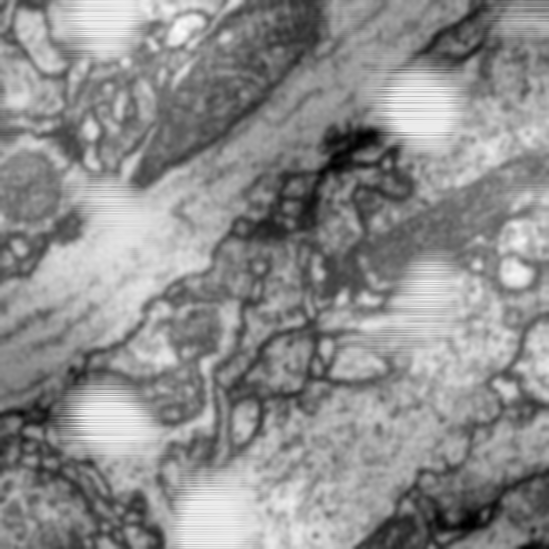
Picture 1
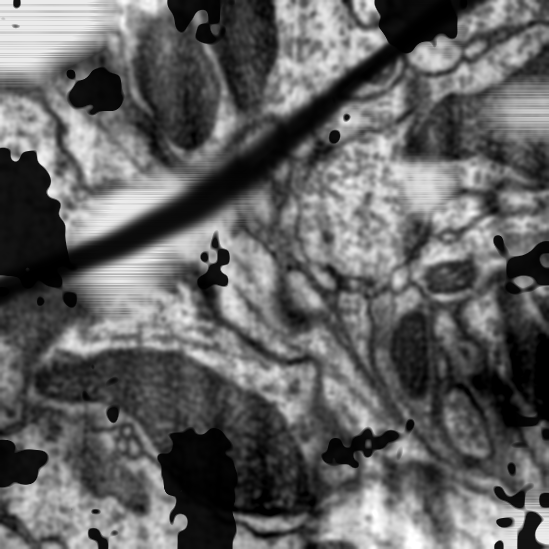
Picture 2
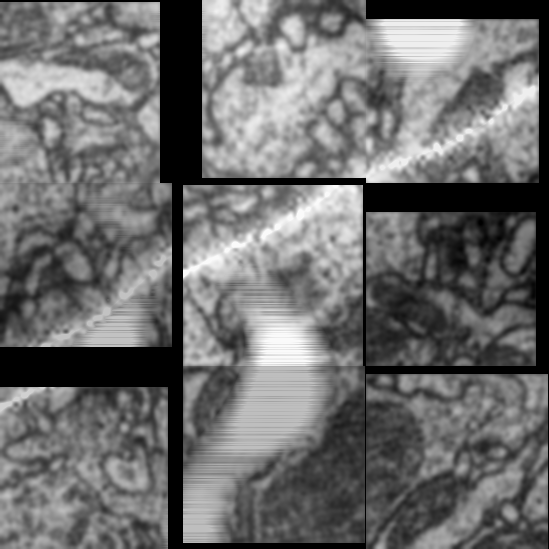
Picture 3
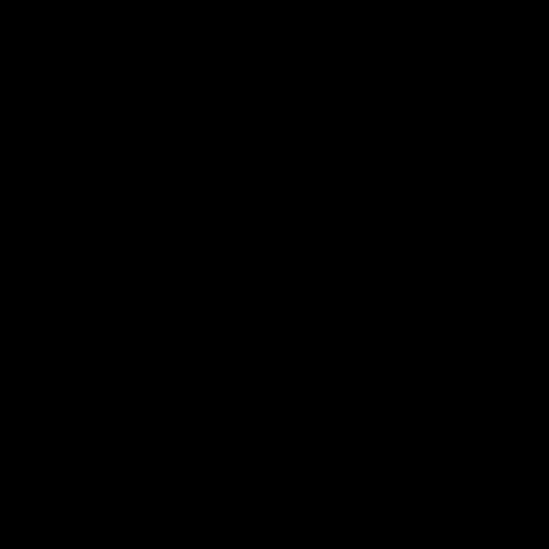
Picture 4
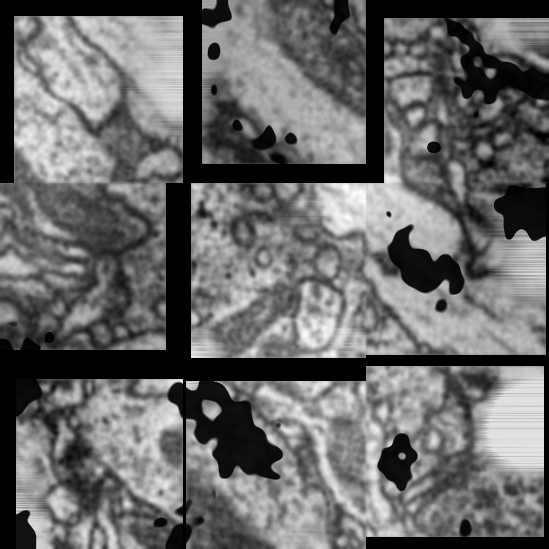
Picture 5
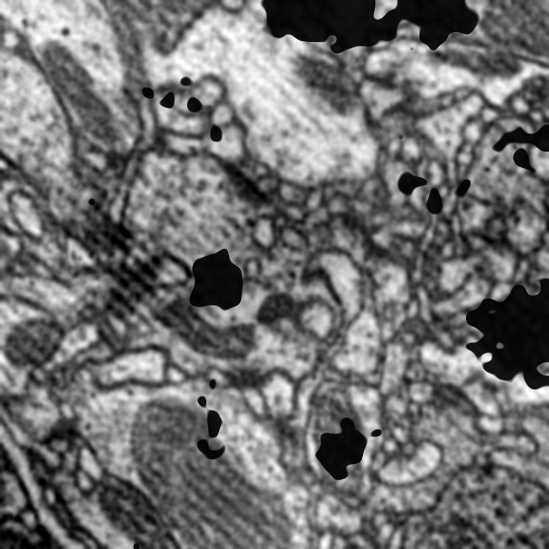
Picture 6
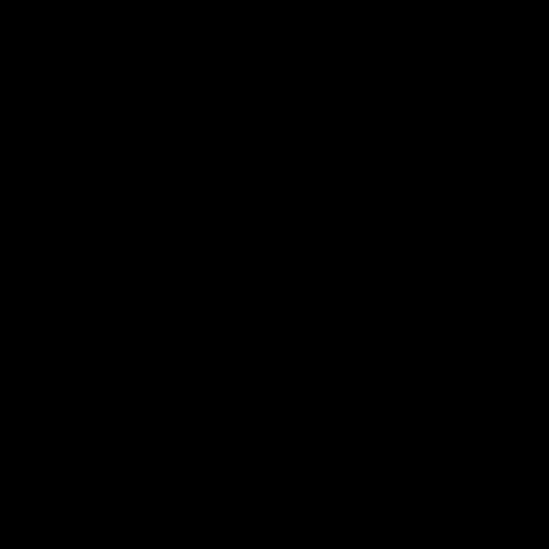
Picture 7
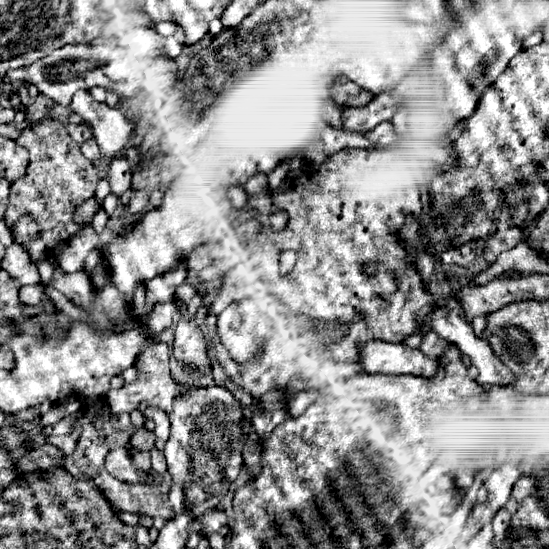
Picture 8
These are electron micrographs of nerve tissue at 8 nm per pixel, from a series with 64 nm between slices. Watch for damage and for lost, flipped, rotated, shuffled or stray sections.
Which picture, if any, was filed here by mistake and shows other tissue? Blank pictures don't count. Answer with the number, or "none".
2

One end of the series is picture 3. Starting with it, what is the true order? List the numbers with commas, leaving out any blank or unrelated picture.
3, 6, 8, 5, 1

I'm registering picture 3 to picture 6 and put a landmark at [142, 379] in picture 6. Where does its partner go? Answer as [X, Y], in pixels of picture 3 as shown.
[412, 384]

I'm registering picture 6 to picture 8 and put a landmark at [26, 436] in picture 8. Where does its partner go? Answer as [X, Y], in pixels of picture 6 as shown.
[523, 434]

